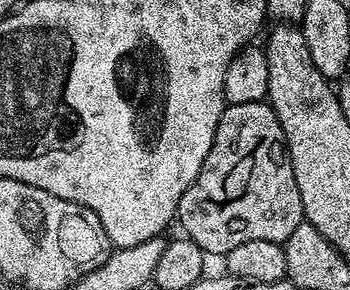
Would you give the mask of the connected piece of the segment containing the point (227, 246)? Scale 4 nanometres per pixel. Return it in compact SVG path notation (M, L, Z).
M246 102L245 104L228 104L225 107L222 118L218 122L218 130L214 134L214 142L210 146L210 154L206 154L206 162L202 162L202 170L198 174L198 178L194 178L194 182L186 190L186 194L182 194L180 204L176 207L176 214L178 224L184 227L183 235L195 242L205 254L212 254L212 252L226 254L230 250L234 250L234 246L242 246L242 242L258 242L259 240L283 245L284 241L290 238L290 234L294 234L294 230L298 230L298 226L305 223L302 194L298 194L298 182L294 178L294 170L288 157L288 146L284 143L284 131L271 104Z

